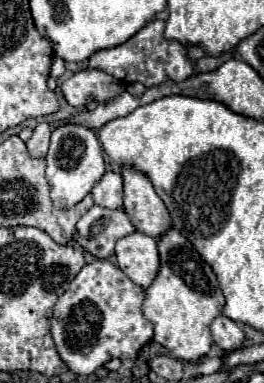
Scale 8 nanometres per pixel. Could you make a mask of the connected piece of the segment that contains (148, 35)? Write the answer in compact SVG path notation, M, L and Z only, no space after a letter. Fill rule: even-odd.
M154 19L146 27L142 27L134 37L130 37L126 43L112 47L112 49L96 51L88 59L88 67L110 73L112 77L116 77L124 85L140 81L146 87L154 87L162 81L184 81L184 79L188 79L194 73L194 63L190 59L186 59L186 47L180 45L178 41L164 39L162 31L164 31L164 23Z

